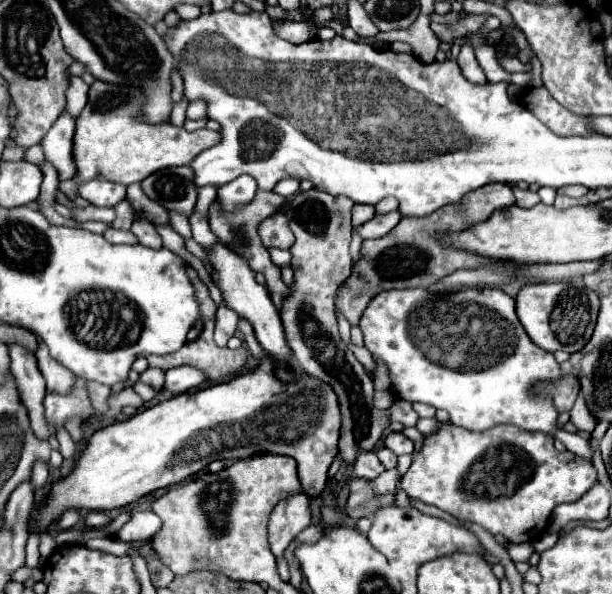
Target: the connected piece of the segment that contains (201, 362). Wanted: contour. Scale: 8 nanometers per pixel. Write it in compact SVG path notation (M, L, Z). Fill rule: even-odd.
M185 265L185 269L187 269L187 275L189 275L189 279L193 281L193 287L195 287L195 297L199 301L199 317L203 321L203 331L201 331L201 335L195 341L185 343L183 349L171 353L171 355L149 355L147 361L149 361L149 367L159 367L163 371L167 371L171 367L179 367L179 365L191 365L191 367L203 369L203 373L207 373L207 377L211 377L211 381L215 383L215 381L221 381L223 377L229 377L229 375L235 375L235 373L241 371L241 367L247 361L247 349L239 347L239 349L233 351L233 349L215 345L215 341L213 341L213 323L215 323L215 309L217 309L217 305L211 301L207 287L197 277L197 271L191 265Z

